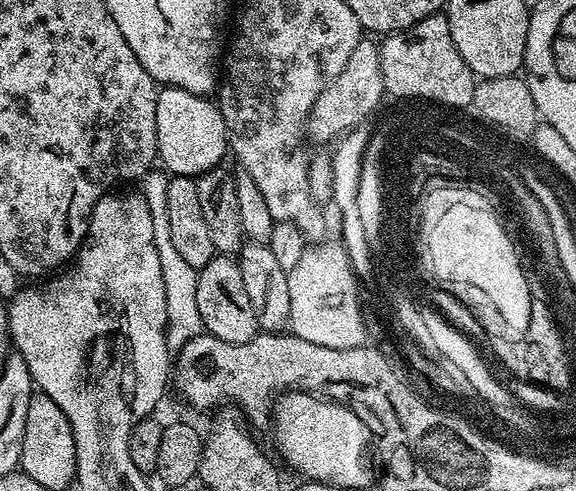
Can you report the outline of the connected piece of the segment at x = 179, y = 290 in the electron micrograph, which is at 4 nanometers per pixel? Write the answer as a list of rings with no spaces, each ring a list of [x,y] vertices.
[[[150,171],[145,174],[143,196],[147,199],[147,207],[151,207],[151,227],[155,227],[155,247],[159,251],[159,267],[163,271],[163,287],[167,299],[165,338],[170,354],[175,355],[203,330],[199,319],[199,302],[195,300],[197,270],[180,257],[179,251],[175,251],[175,243],[171,243],[171,227],[167,227],[167,177],[164,172],[157,172]]]

